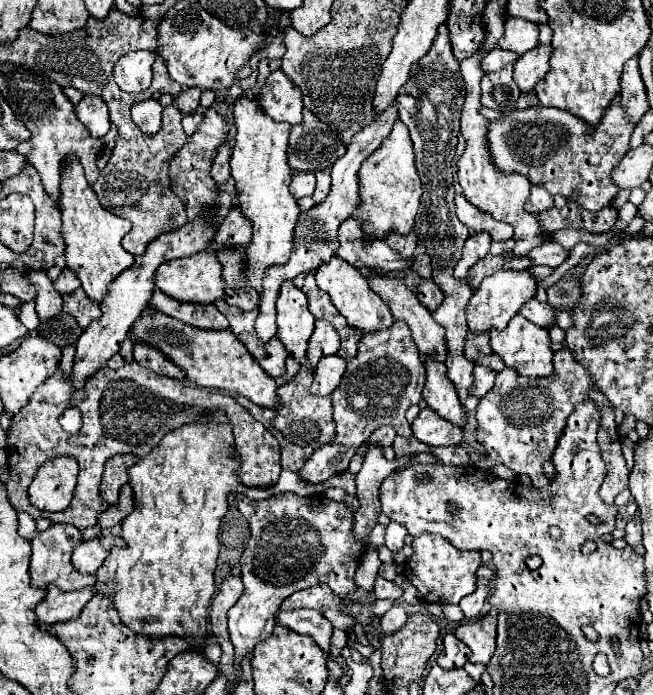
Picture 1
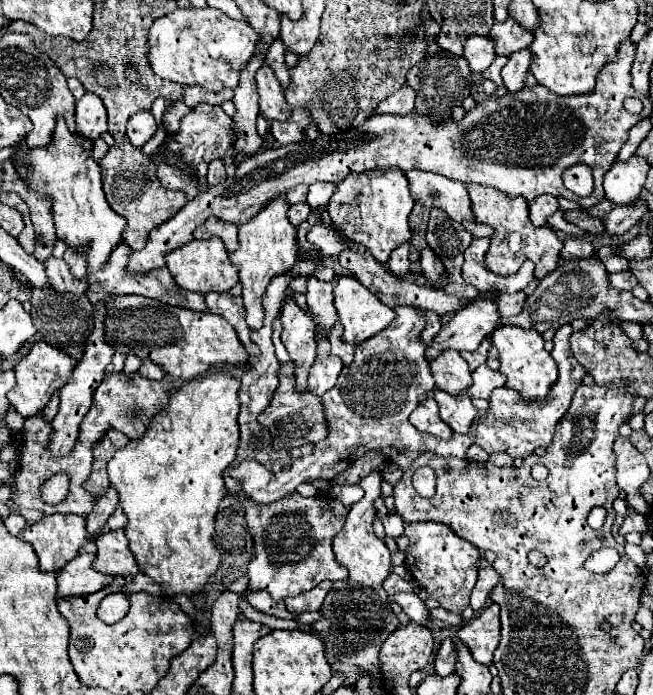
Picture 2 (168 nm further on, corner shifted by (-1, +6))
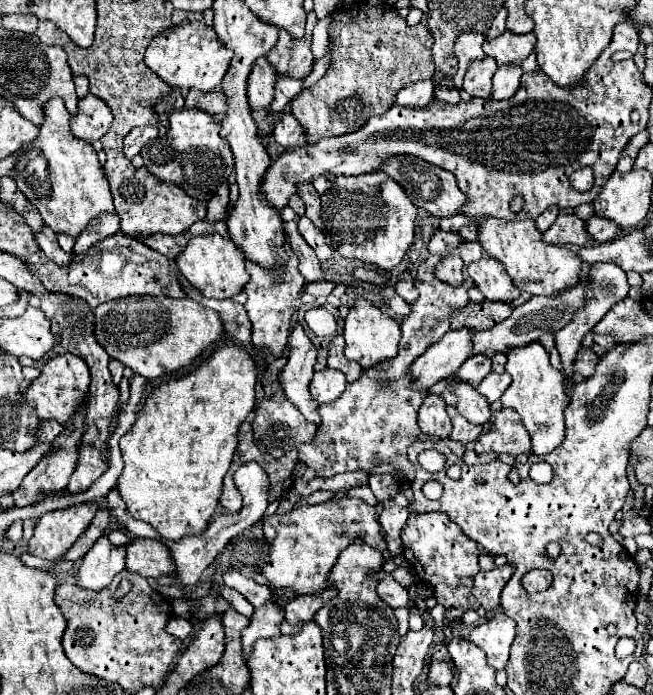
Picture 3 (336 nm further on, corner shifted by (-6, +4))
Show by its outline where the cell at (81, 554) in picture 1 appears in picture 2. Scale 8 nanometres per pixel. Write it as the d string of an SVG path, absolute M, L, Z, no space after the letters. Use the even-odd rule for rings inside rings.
M109 531L95 539L97 557L93 561L93 569L107 575L137 575L141 569L129 549L129 541L125 539L125 531Z

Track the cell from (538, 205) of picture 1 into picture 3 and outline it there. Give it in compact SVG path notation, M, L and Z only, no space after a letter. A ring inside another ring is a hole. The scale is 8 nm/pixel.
M550 205L550 209L546 209L538 219L536 219L536 227L544 233L554 221L556 221L556 217L558 217L558 205Z

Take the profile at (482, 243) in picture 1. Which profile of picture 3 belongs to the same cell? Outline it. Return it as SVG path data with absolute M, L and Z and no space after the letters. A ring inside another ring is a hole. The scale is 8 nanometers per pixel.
M482 257L468 265L468 275L474 279L478 289L488 301L514 301L520 295L520 289L510 281L508 273L502 269L500 261L492 257Z

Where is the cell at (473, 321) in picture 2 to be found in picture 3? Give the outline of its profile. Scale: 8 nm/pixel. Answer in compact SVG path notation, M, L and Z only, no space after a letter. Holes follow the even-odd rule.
M450 329L442 341L436 341L410 367L414 387L430 389L434 383L448 379L472 355L474 329Z

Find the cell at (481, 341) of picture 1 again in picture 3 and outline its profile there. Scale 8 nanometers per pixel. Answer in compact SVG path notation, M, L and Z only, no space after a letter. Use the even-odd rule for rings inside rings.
M478 353L478 355L474 355L474 357L468 357L468 359L460 365L460 369L458 369L456 375L476 387L490 371L492 371L492 361L490 361L490 357L486 357L484 353Z

